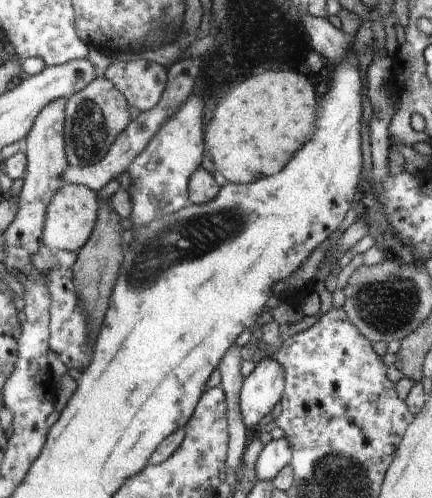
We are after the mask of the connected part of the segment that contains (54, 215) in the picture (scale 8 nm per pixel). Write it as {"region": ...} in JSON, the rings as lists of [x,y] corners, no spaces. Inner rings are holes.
{"region":[[[67,182],[62,186],[62,190],[56,192],[52,199],[51,206],[47,214],[47,224],[43,230],[43,246],[50,251],[64,250],[76,252],[82,250],[91,238],[92,226],[95,226],[96,208],[98,200],[91,188],[84,185],[73,185]]]}

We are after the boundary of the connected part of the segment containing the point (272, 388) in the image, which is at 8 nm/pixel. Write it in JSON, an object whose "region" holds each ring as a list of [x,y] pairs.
{"region":[[[265,357],[244,377],[240,389],[240,412],[247,428],[257,429],[260,420],[271,412],[284,394],[284,368],[278,361]]]}

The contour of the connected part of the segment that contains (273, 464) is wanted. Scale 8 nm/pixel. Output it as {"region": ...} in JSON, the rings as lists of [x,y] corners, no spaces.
{"region":[[[285,437],[272,439],[256,458],[256,476],[259,480],[272,480],[292,460],[290,444]]]}

